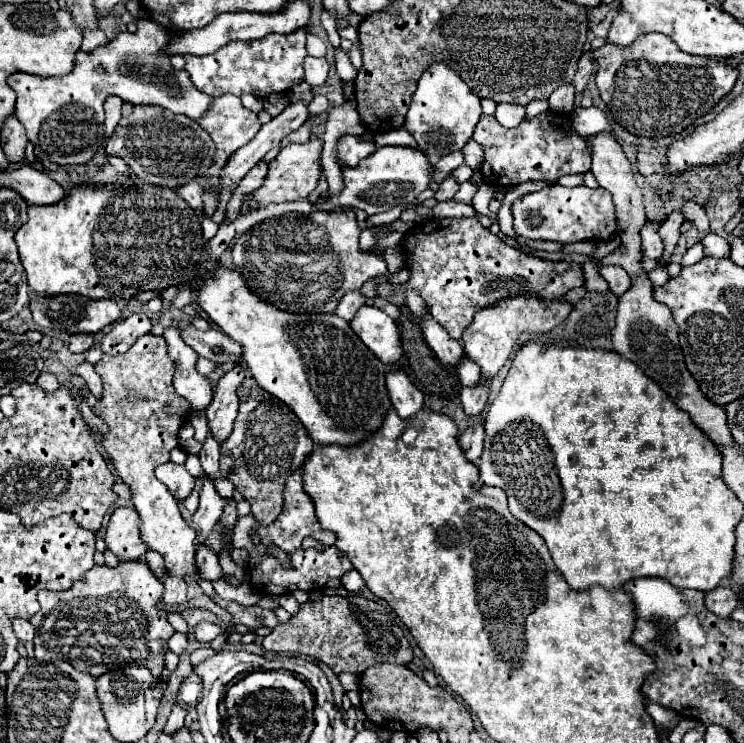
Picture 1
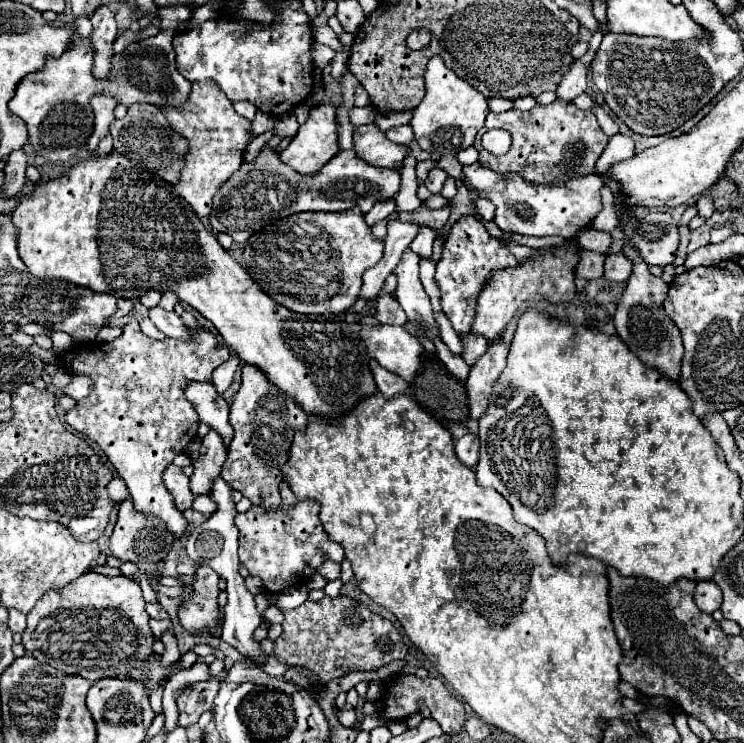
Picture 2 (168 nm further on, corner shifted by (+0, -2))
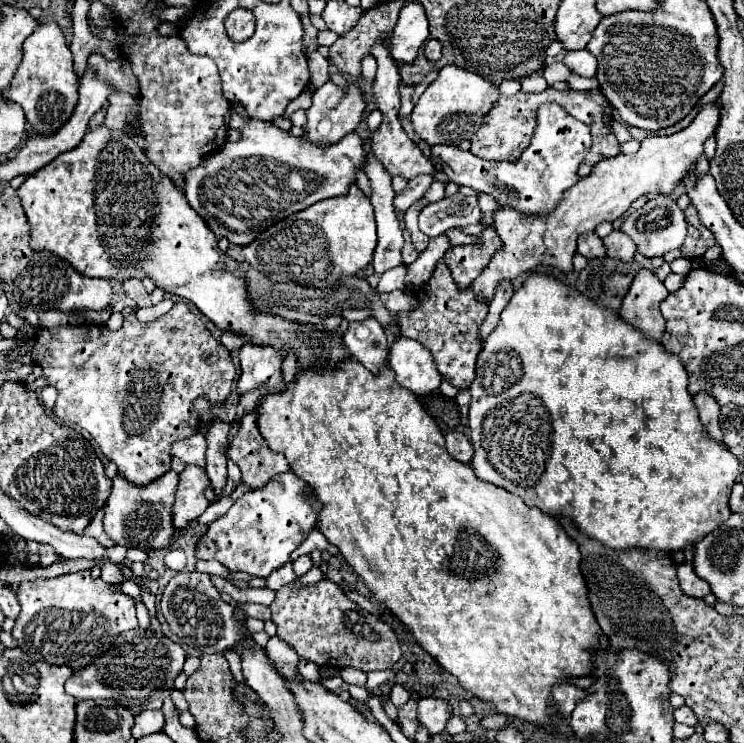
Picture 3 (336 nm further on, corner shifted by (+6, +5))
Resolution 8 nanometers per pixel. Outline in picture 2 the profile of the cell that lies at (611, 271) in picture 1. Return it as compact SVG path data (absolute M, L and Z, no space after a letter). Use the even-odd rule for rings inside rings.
M616 253L616 255L608 255L606 263L604 263L604 277L608 277L608 281L612 283L624 283L632 273L632 263L630 259L626 259L626 255Z

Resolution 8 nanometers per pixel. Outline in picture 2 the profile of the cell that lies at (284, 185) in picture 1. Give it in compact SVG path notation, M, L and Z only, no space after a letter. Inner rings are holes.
M330 103L314 107L290 145L280 151L280 161L300 175L316 175L338 153L334 115L336 107Z

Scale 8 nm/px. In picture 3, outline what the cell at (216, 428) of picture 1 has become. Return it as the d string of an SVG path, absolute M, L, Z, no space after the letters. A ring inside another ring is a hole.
M186 466L186 470L180 474L174 512L172 512L176 530L196 520L208 508L210 502L204 498L206 486L210 486L206 472L198 466Z

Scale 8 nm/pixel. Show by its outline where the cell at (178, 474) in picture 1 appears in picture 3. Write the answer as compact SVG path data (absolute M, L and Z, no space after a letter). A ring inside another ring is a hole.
M170 470L146 486L134 486L126 482L126 478L122 478L120 474L116 474L112 482L112 494L108 496L104 506L104 532L126 548L168 548L170 536L174 534L170 514L174 504L174 492L178 486L178 474Z

